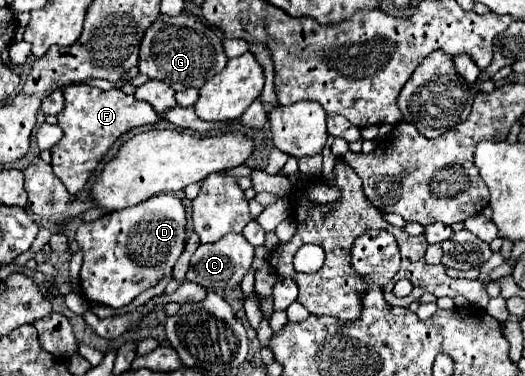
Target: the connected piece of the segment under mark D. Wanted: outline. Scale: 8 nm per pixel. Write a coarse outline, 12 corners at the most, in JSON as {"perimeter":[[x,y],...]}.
{"perimeter":[[175,195],[81,223],[83,295],[115,309],[171,275]]}

